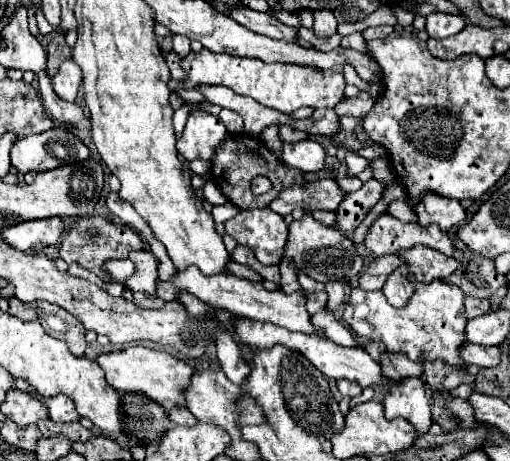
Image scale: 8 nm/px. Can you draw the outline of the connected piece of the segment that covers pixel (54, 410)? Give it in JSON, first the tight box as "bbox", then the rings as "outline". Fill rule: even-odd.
{"bbox":[39,395,79,423],"outline":[[[57,395],[53,399],[43,399],[39,396],[43,405],[49,409],[49,419],[55,423],[69,423],[69,421],[79,421],[79,413],[75,409],[75,403],[67,395]]]}

